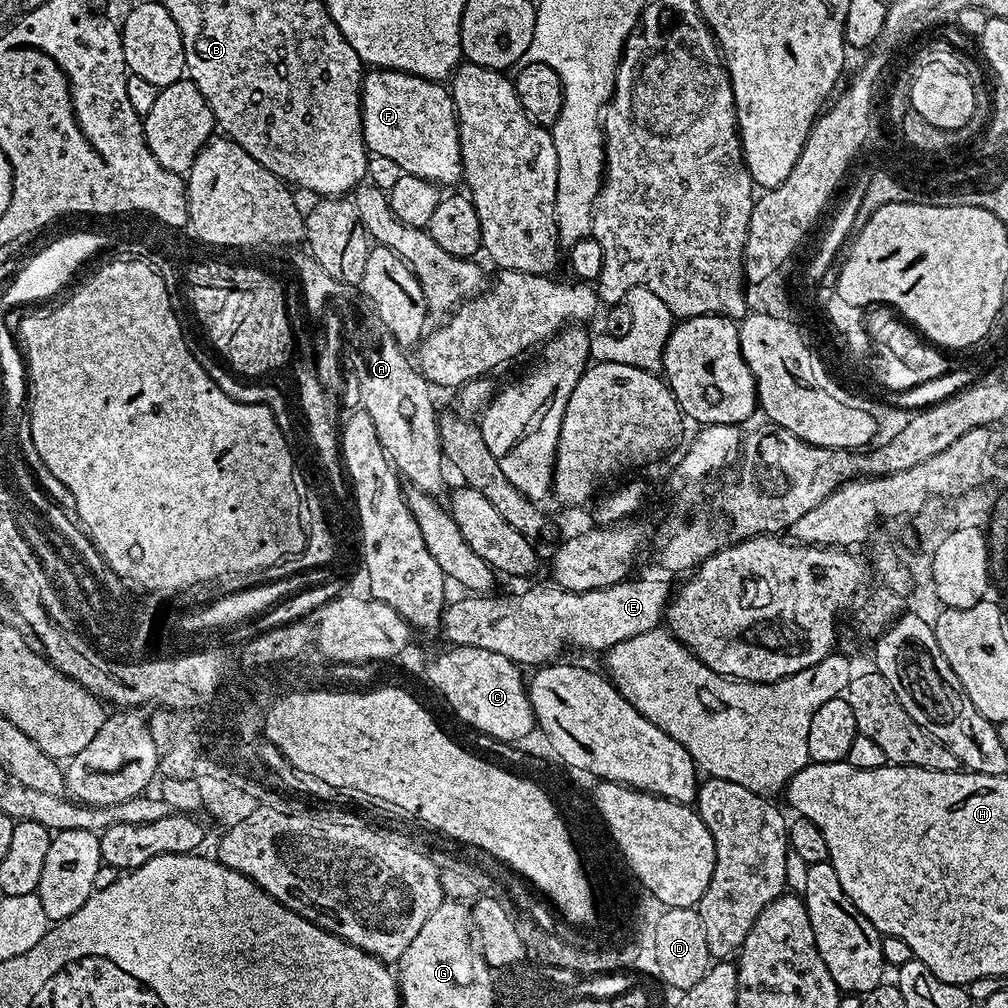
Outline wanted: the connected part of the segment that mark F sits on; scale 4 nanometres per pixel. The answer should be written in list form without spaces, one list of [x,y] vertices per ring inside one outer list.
[[[377,68],[365,75],[364,90],[360,93],[360,109],[364,115],[364,141],[371,155],[391,158],[406,176],[417,176],[441,186],[461,183],[464,167],[460,161],[460,124],[456,121],[451,91],[443,83],[409,72],[395,72],[392,68]]]

